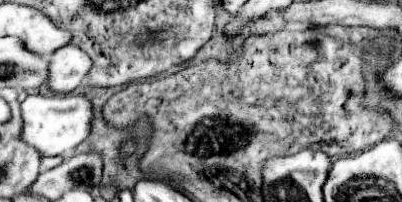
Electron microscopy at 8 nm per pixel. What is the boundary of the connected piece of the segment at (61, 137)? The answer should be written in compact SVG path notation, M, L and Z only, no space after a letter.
M27 96L21 110L25 120L23 140L43 156L67 156L91 134L93 102L87 96Z

